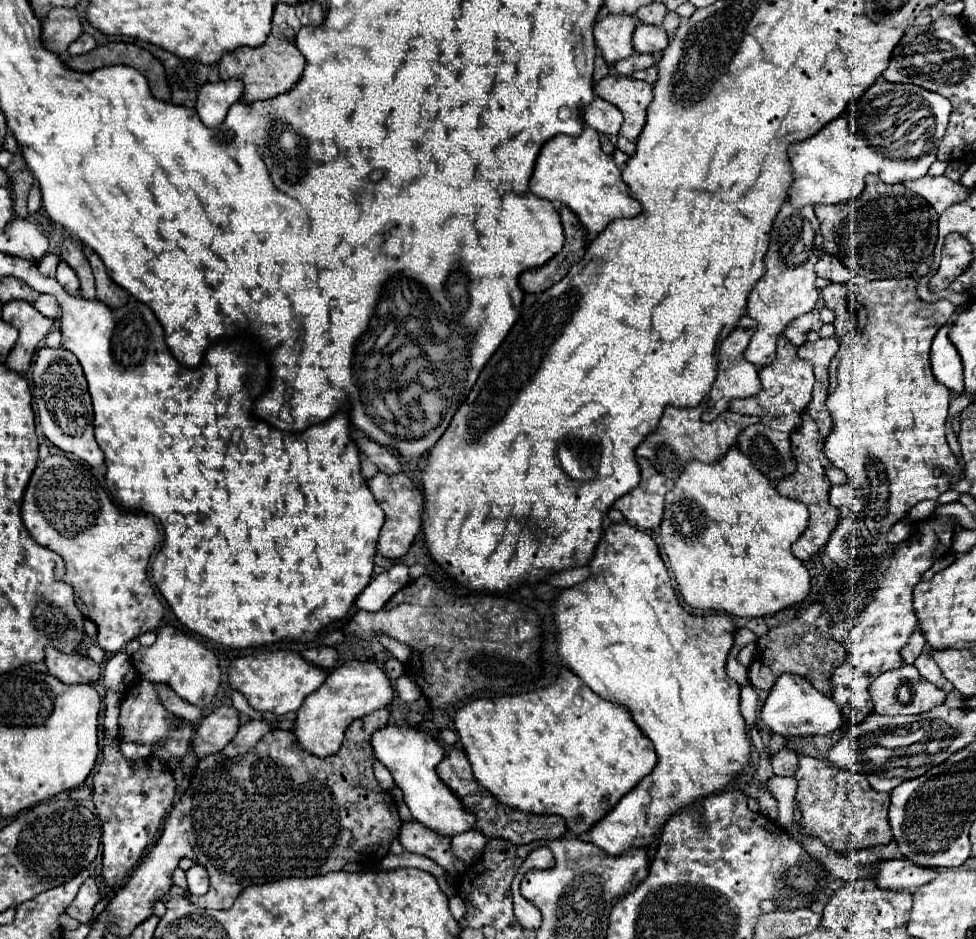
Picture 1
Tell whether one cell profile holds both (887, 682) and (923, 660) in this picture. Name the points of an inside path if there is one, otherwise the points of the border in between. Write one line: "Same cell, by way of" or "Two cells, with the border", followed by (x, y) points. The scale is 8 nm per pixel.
Two cells, with the border (914, 665), (927, 682), (938, 686), (946, 693)

